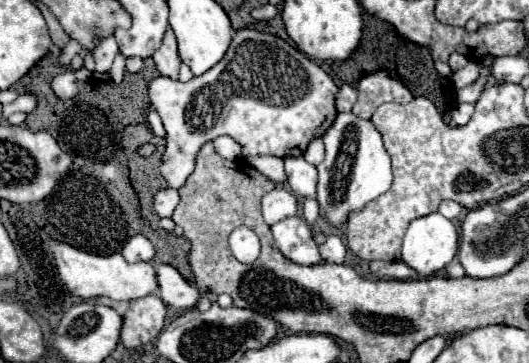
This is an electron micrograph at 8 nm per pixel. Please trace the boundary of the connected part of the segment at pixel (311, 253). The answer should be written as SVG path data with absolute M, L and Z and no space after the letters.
M285 218L271 226L275 246L281 250L285 258L289 258L295 264L319 264L321 256L317 250L317 244L313 242L311 230L307 224L299 218Z

